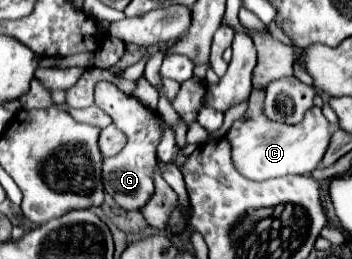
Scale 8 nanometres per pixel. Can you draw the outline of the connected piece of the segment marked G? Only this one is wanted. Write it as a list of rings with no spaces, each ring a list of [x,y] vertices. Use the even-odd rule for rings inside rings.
[[[110,82],[96,84],[96,106],[102,108],[114,122],[118,130],[122,130],[128,138],[126,148],[116,154],[114,158],[104,158],[102,176],[104,176],[104,190],[114,196],[114,200],[124,210],[140,210],[152,196],[152,172],[156,164],[156,146],[160,142],[160,128],[158,128],[158,114],[152,114],[146,106],[142,106],[136,98],[126,96]]]

